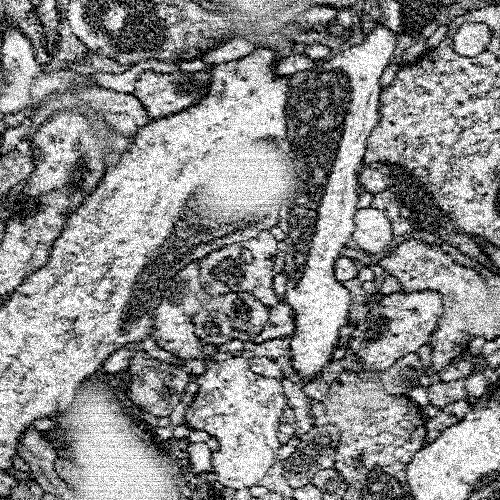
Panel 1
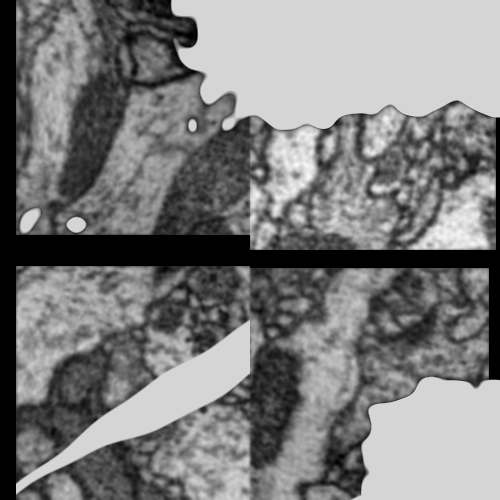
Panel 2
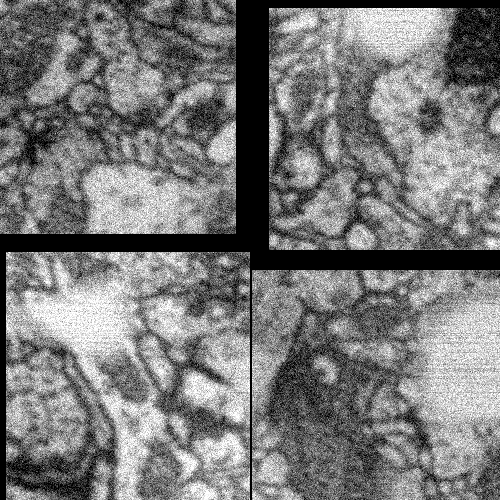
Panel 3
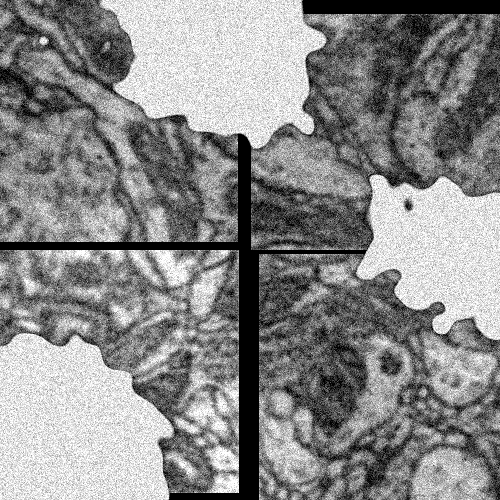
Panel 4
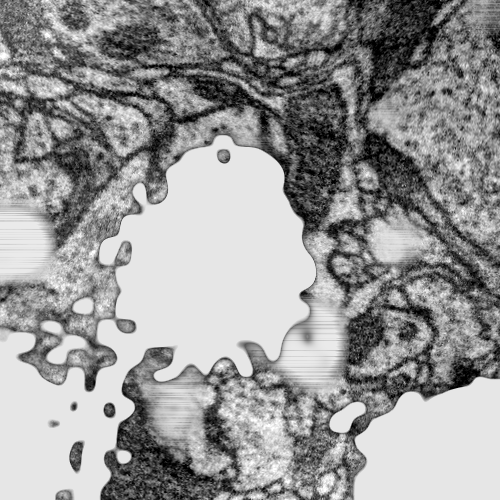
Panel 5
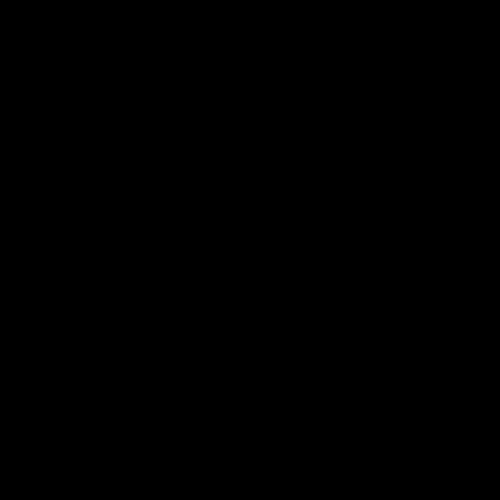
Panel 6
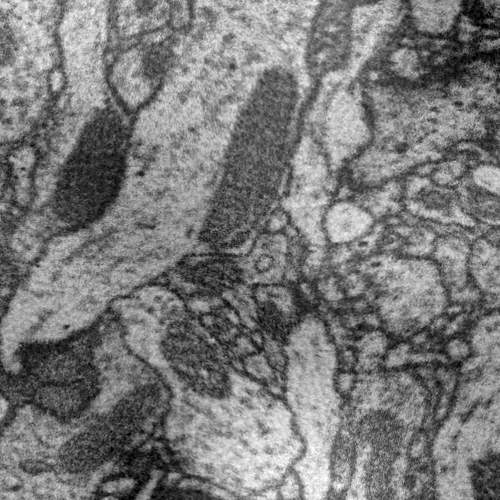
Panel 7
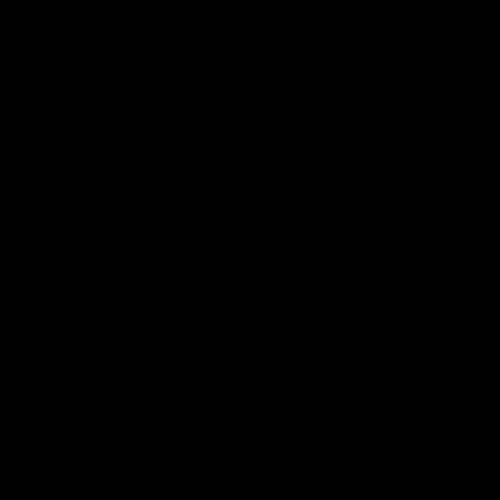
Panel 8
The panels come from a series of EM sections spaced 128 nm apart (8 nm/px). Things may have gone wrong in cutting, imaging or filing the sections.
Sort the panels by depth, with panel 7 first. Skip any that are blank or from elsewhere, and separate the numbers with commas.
7, 2, 1, 5, 3, 4

